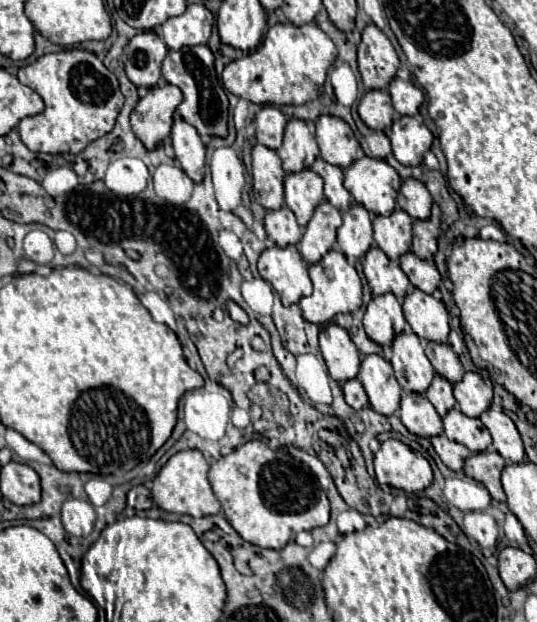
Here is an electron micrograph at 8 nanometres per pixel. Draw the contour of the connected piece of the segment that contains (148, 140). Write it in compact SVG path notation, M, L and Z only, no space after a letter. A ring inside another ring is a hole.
M171 83L155 85L139 99L131 113L131 127L147 149L155 149L159 141L169 137L173 113L181 103L181 89Z

